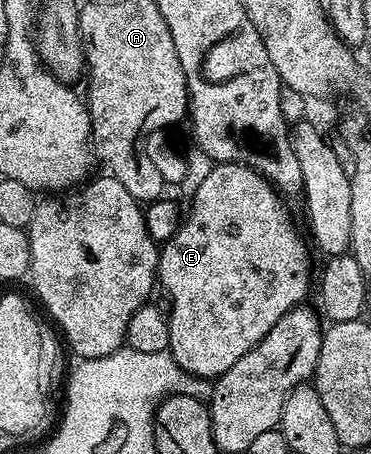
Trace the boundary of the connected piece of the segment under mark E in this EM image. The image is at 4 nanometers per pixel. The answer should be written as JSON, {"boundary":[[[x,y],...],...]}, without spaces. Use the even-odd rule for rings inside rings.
{"boundary":[[[221,162],[212,165],[206,179],[201,184],[197,184],[197,188],[190,197],[191,207],[188,210],[186,207],[185,217],[180,221],[177,232],[169,241],[162,243],[159,252],[157,286],[160,291],[163,289],[167,293],[167,302],[171,305],[171,310],[169,309],[167,314],[167,323],[169,324],[167,350],[173,356],[173,360],[186,374],[190,374],[193,378],[214,380],[225,372],[229,372],[229,368],[233,368],[233,364],[237,364],[237,360],[241,360],[241,356],[245,356],[245,352],[257,348],[257,344],[261,344],[261,340],[265,340],[265,336],[269,336],[269,330],[273,328],[273,324],[277,324],[285,316],[285,312],[289,312],[293,307],[300,305],[306,299],[303,297],[310,290],[312,293],[313,270],[311,274],[311,258],[307,255],[308,243],[305,238],[305,243],[303,243],[302,236],[295,231],[295,226],[291,223],[286,208],[283,207],[284,199],[279,191],[253,168],[249,168],[240,162]]]}

